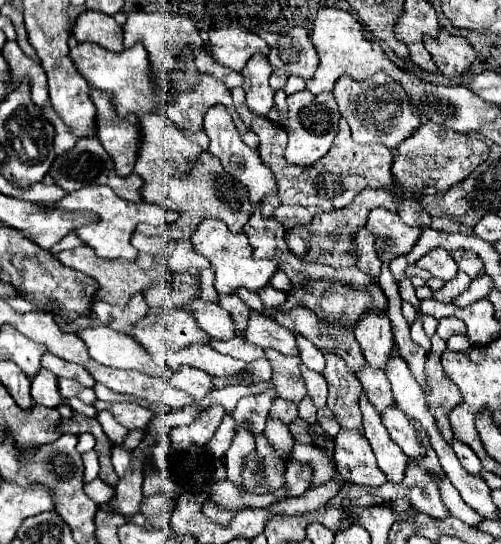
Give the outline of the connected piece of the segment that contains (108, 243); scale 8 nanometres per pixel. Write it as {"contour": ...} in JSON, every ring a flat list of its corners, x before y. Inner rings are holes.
{"contour":[[90,185,90,187,82,187,80,191,68,193,62,201,54,203,56,209,70,209,70,211,84,211,84,213,96,213,100,215,100,221,94,225,84,225,80,229,76,229,76,235,86,241,98,257,104,259,124,259,124,261,136,261,140,255,152,255,152,253,144,253,138,249,138,235,140,237,160,237,160,235,142,235,138,233,138,223,148,223,148,225,168,225,170,221,178,219,176,209,166,211,154,203,134,203,134,201,126,201,122,197,118,197,110,187,106,185],[137,225,137,227,136,227],[136,235,136,247,130,245,130,237],[142,253,142,254,138,254]]}

